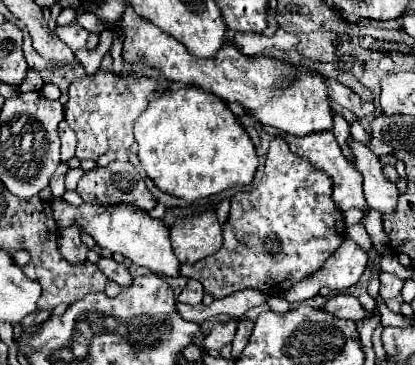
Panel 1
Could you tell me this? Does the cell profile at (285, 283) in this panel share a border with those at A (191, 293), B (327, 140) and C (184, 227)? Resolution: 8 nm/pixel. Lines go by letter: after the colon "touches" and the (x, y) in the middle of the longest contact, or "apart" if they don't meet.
A: touches (199, 283)
B: touches (316, 168)
C: touches (211, 254)

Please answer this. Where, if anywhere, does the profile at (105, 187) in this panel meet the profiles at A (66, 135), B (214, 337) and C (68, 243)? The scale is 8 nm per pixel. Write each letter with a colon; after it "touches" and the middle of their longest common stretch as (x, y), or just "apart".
A: apart
B: apart
C: apart

